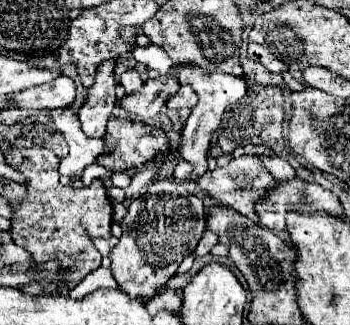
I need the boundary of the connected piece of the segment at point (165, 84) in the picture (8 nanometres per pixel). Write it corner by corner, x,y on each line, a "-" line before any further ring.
179,62
171,68
173,74
169,76
159,76
159,78
149,78
141,90
135,90
127,96
123,96
119,102
125,110
129,110
131,114
137,114
137,116
143,116
143,118
149,118
149,116
155,116
161,106
165,104
165,100
175,94
179,90
179,80
177,80
177,72
181,72
183,68
197,68
195,64
185,64
185,62

